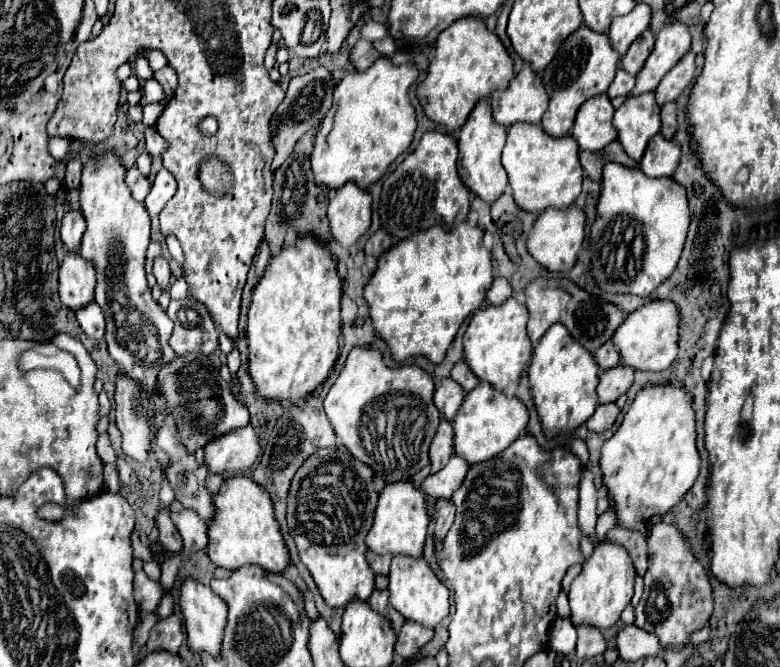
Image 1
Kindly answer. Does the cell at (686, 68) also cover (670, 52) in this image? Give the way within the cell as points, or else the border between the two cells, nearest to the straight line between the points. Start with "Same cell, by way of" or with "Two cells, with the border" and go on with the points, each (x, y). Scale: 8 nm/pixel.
Two cells, with the border (655, 91), (656, 88), (658, 88), (658, 86), (660, 85), (662, 78), (664, 78), (664, 76), (684, 57), (684, 54), (687, 54), (691, 50)

